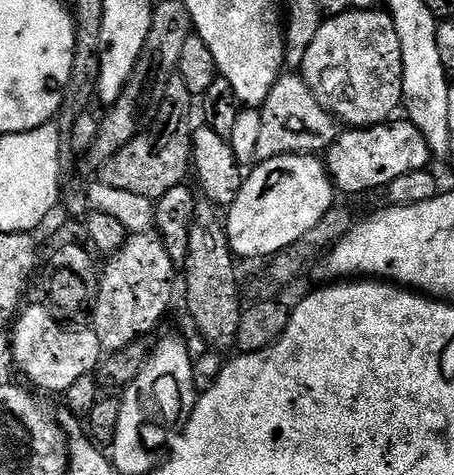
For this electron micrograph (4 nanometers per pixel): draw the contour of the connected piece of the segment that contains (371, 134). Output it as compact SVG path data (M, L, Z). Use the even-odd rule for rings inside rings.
M395 118L386 124L374 124L372 128L351 128L340 131L325 153L327 175L340 193L355 196L358 192L371 192L374 188L386 189L393 178L401 174L413 174L432 163L431 149L423 136L406 118Z

